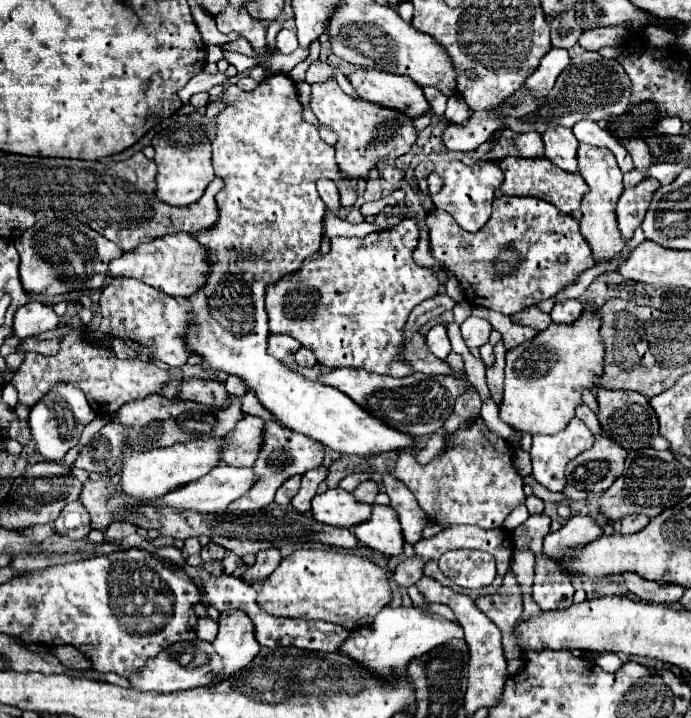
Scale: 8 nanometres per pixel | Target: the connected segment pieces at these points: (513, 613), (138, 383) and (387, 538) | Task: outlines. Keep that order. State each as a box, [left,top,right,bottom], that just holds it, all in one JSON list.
[[475,570,523,660],[11,320,169,418],[351,506,403,556]]

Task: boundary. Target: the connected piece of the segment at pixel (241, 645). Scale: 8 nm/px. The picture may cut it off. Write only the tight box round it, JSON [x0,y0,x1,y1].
[213,610,261,674]

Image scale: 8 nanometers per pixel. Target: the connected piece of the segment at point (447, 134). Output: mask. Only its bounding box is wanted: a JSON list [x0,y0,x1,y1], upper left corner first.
[441,110,505,152]

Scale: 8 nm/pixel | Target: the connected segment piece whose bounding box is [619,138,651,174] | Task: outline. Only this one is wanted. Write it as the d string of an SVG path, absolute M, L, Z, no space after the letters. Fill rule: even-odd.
M619 138L619 144L623 148L627 148L629 156L633 158L635 168L645 174L649 164L651 164L651 152L649 152L645 140L641 140L641 138Z

